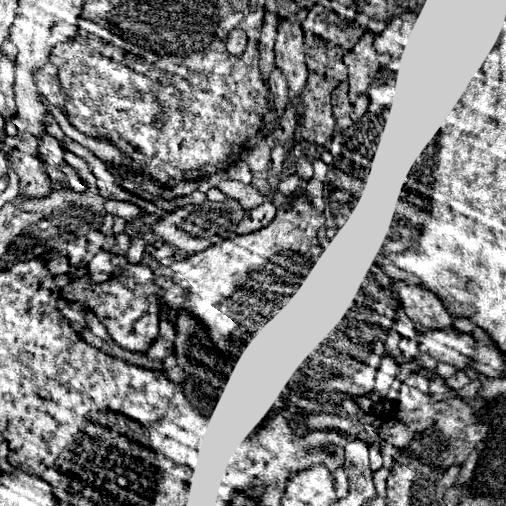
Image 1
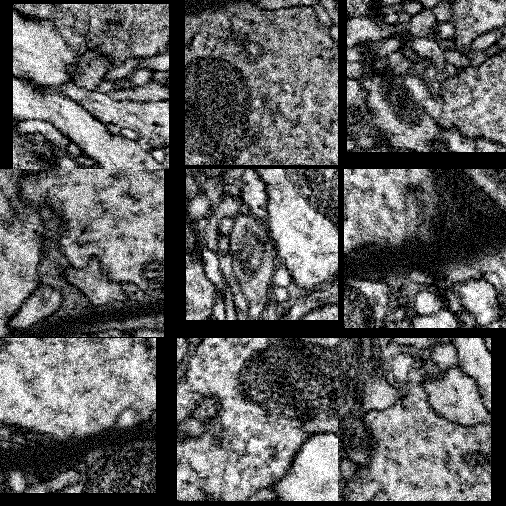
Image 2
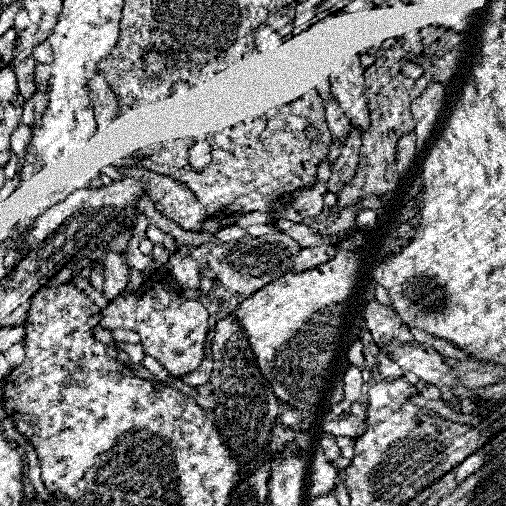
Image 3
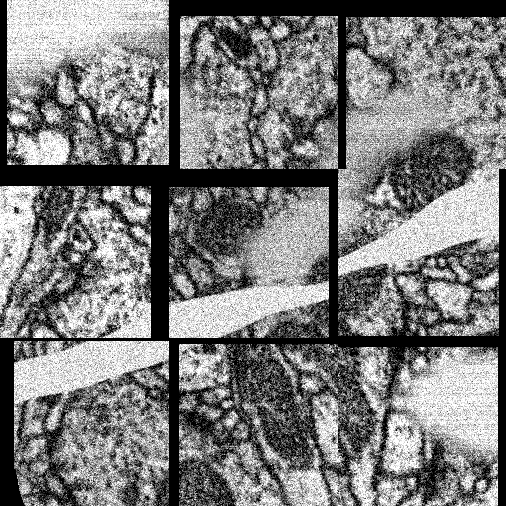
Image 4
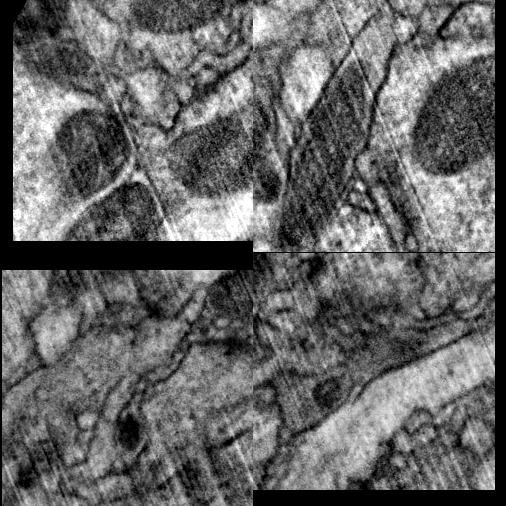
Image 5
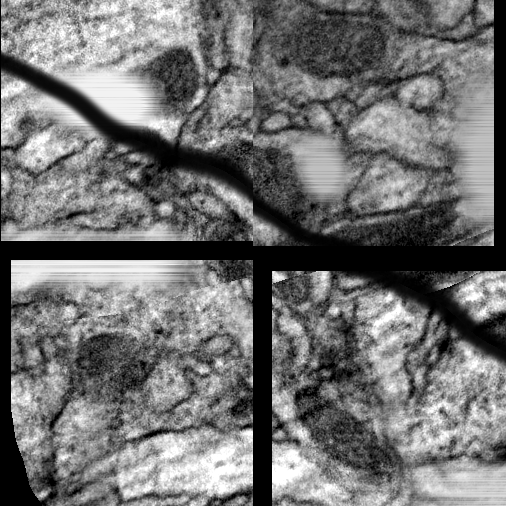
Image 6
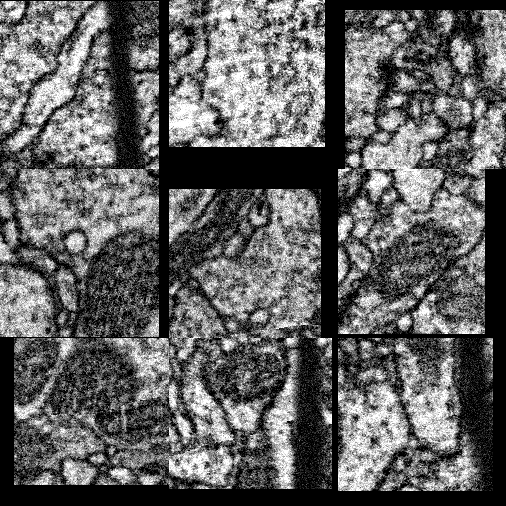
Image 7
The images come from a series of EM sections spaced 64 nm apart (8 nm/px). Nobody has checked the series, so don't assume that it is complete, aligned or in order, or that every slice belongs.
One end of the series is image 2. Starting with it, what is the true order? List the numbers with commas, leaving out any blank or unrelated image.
2, 1, 3, 6, 5, 4, 7

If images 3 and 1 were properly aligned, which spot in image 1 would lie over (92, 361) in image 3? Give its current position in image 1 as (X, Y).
(46, 332)

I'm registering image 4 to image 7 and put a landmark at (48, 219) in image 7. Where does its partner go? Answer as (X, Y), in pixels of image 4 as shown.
(99, 479)

